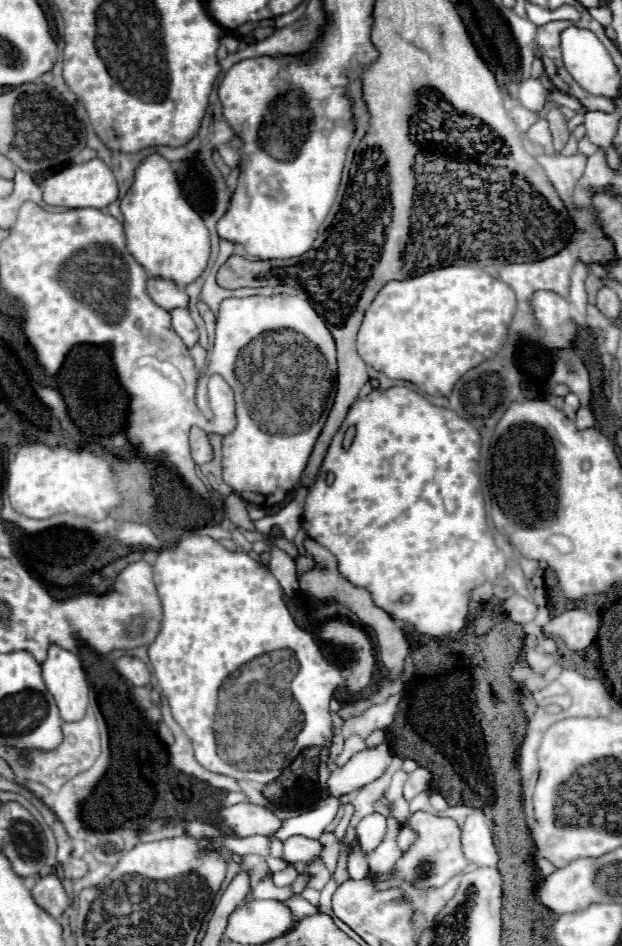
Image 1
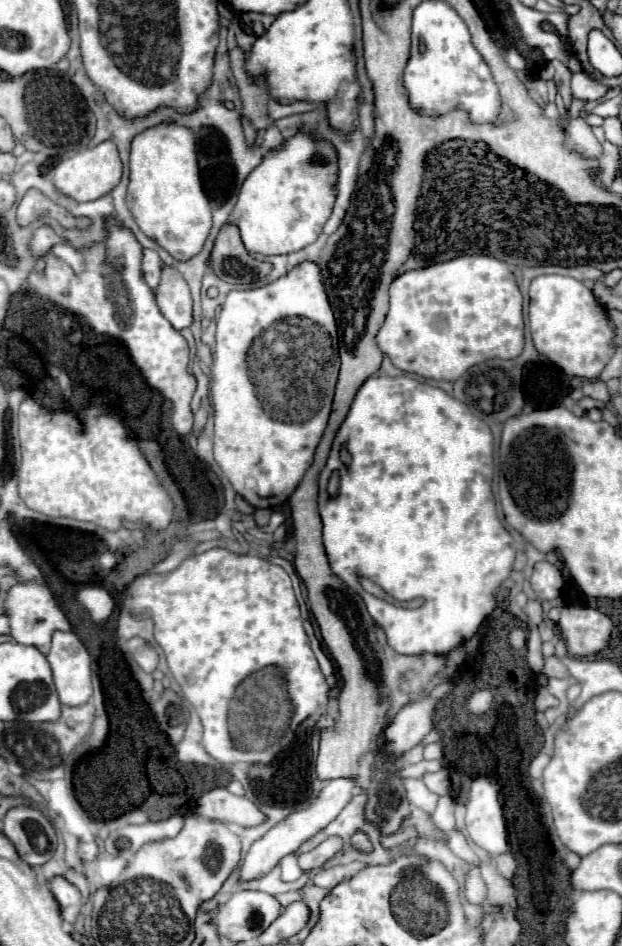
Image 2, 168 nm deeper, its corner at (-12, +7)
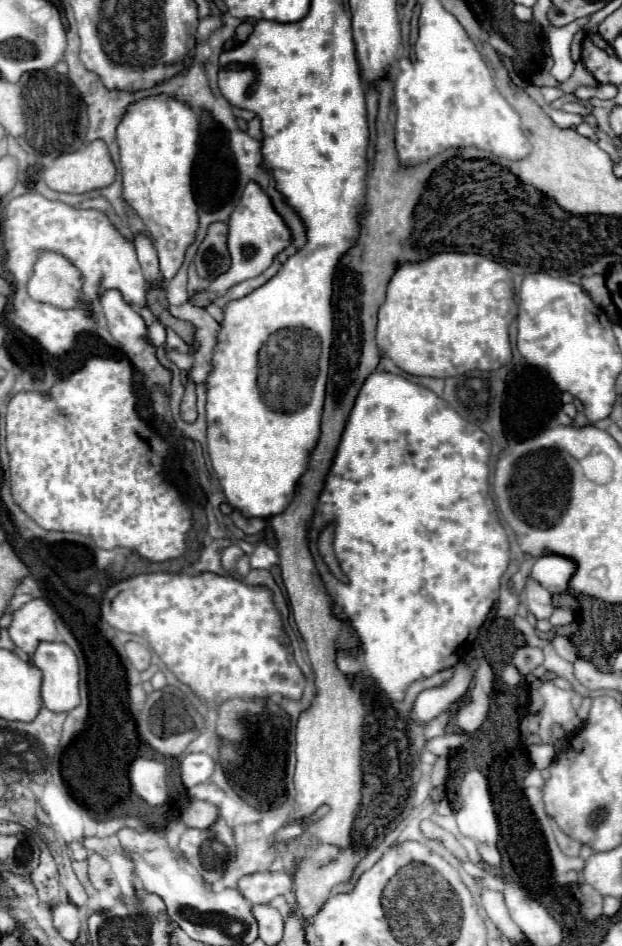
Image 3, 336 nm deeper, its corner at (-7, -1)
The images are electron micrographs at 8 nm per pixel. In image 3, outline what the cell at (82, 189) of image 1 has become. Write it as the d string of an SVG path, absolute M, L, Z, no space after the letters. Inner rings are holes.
M95 140L77 152L69 152L69 154L59 156L53 166L49 166L41 172L41 178L45 180L45 184L51 190L69 192L69 194L83 194L83 192L101 190L101 188L109 186L115 180L115 172L117 170L111 160L111 154L107 150L107 144L103 140Z

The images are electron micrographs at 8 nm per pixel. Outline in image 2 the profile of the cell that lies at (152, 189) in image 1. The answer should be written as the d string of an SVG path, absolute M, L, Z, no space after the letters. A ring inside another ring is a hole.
M162 124L132 140L126 202L140 230L176 260L186 262L202 250L212 228L212 206L200 184L194 134L190 128Z

